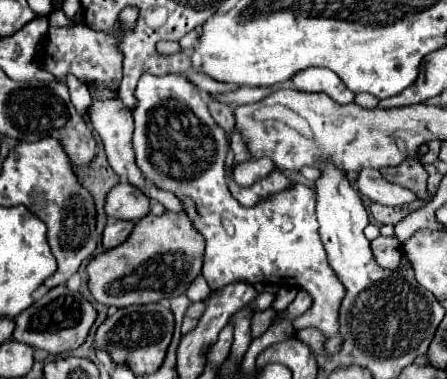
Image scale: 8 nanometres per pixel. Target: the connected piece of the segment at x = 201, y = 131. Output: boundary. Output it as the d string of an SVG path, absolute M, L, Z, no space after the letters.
M143 74L137 84L137 110L133 112L135 118L135 134L133 134L133 148L137 156L137 166L145 174L147 182L157 182L161 190L169 190L177 194L183 202L187 216L191 218L195 230L205 238L205 256L203 256L203 276L211 290L221 288L231 282L247 280L251 284L299 284L313 296L313 306L309 312L303 312L293 320L297 330L317 326L329 342L325 350L337 350L337 302L341 302L341 294L345 288L333 278L333 270L325 268L327 254L323 242L319 238L319 224L315 218L315 190L305 184L293 184L289 190L275 194L273 198L261 202L255 208L239 206L237 200L229 194L225 184L225 154L227 154L227 138L225 132L215 124L207 110L207 100L201 98L201 92L183 76L183 74L167 74L167 76L151 76Z

